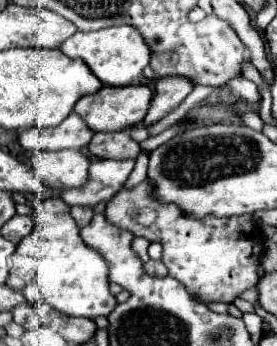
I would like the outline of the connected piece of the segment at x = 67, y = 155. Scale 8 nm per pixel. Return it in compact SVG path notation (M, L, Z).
M37 150L31 156L31 166L43 184L51 188L71 188L87 182L89 158L79 150Z

